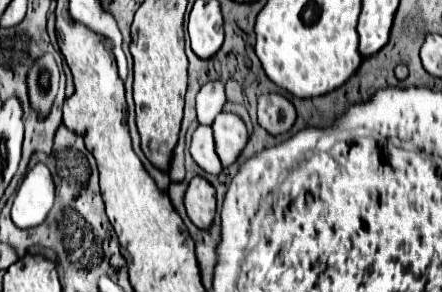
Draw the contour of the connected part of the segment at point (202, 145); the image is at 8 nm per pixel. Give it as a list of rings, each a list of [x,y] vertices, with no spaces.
[[[199,125],[191,137],[191,145],[189,145],[189,153],[195,159],[195,163],[211,173],[211,175],[219,175],[221,173],[221,161],[215,153],[215,143],[213,143],[213,133],[209,127]]]

